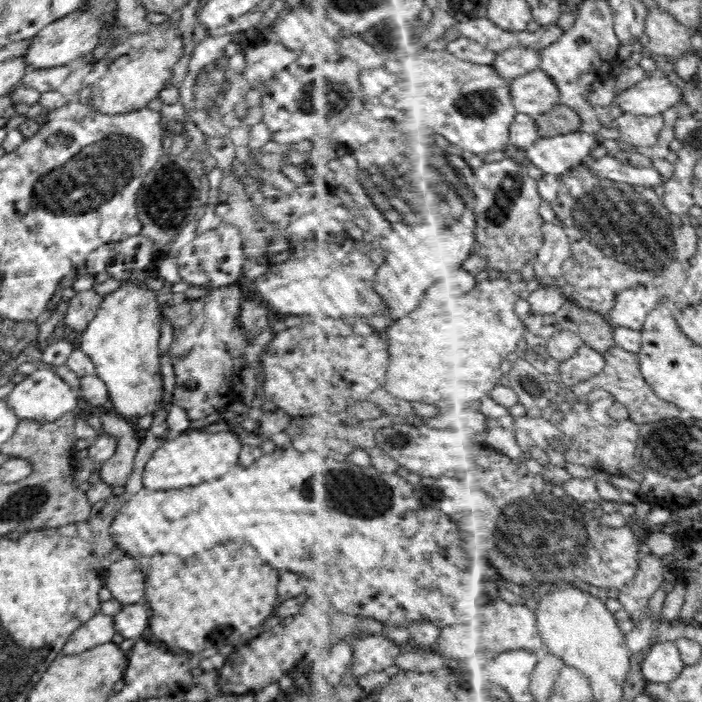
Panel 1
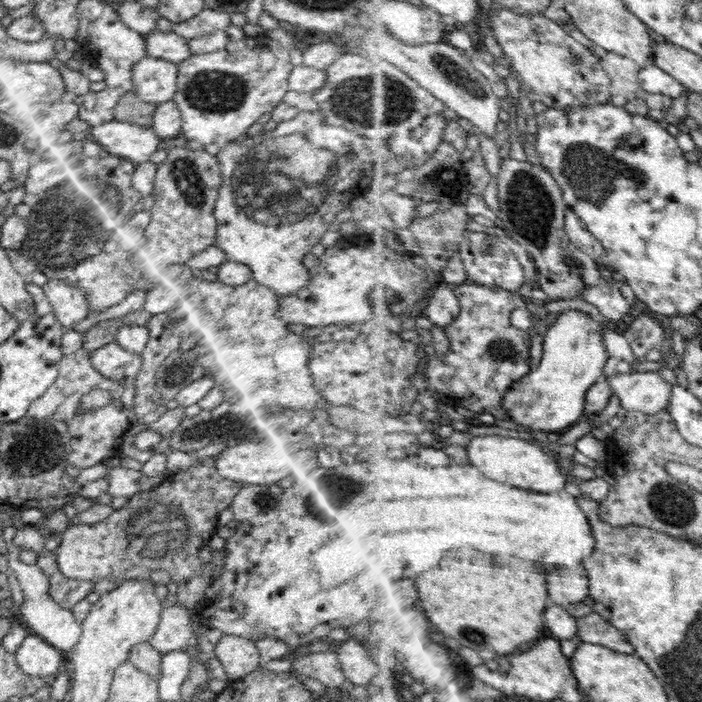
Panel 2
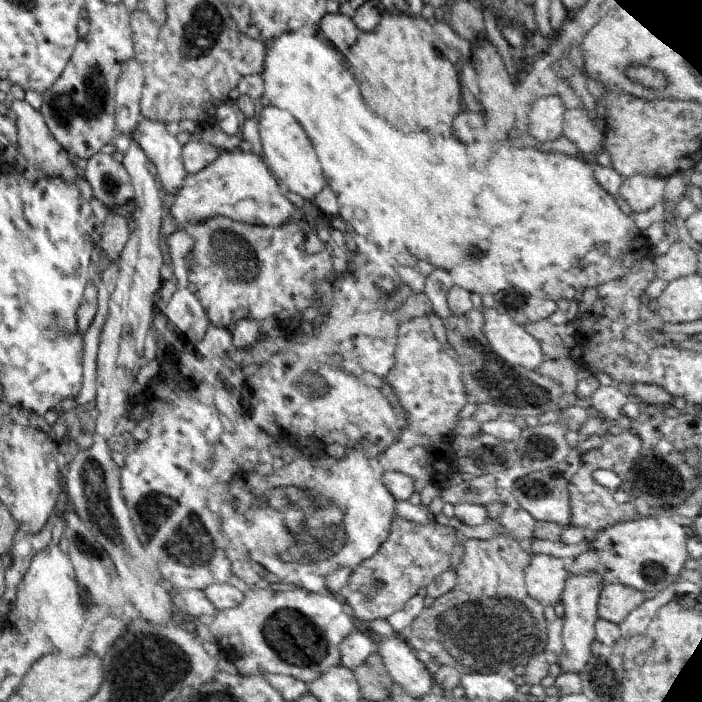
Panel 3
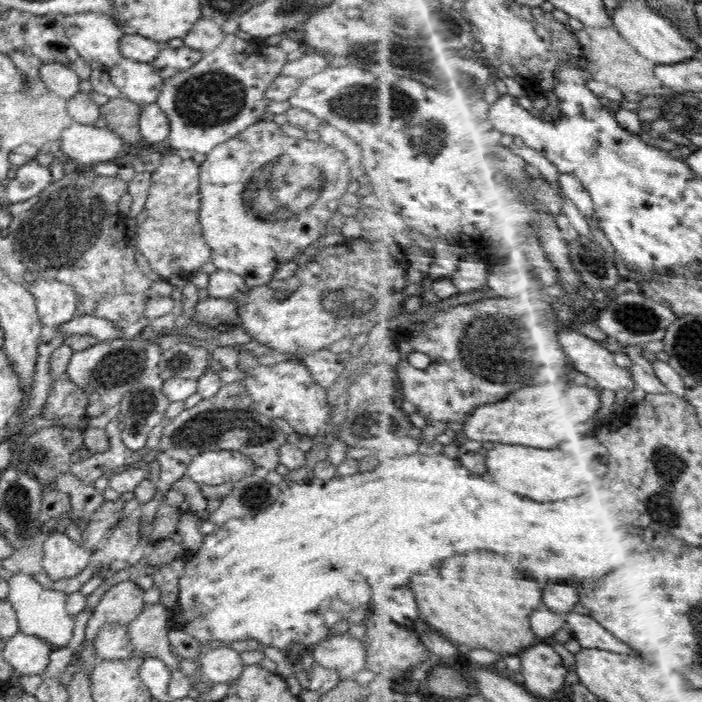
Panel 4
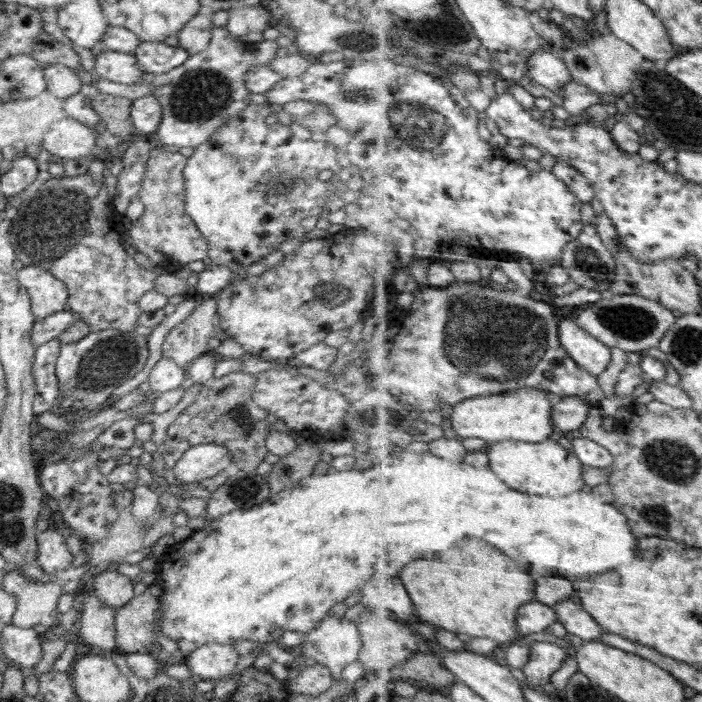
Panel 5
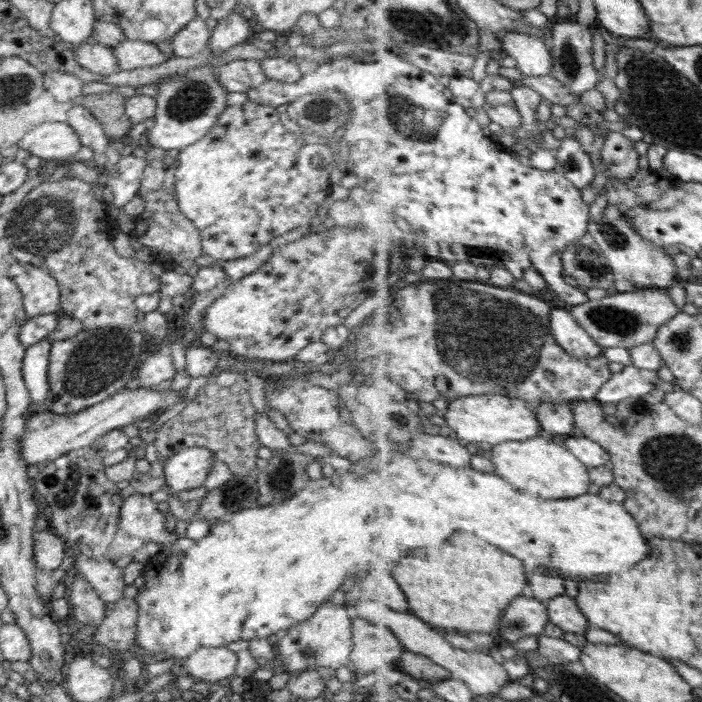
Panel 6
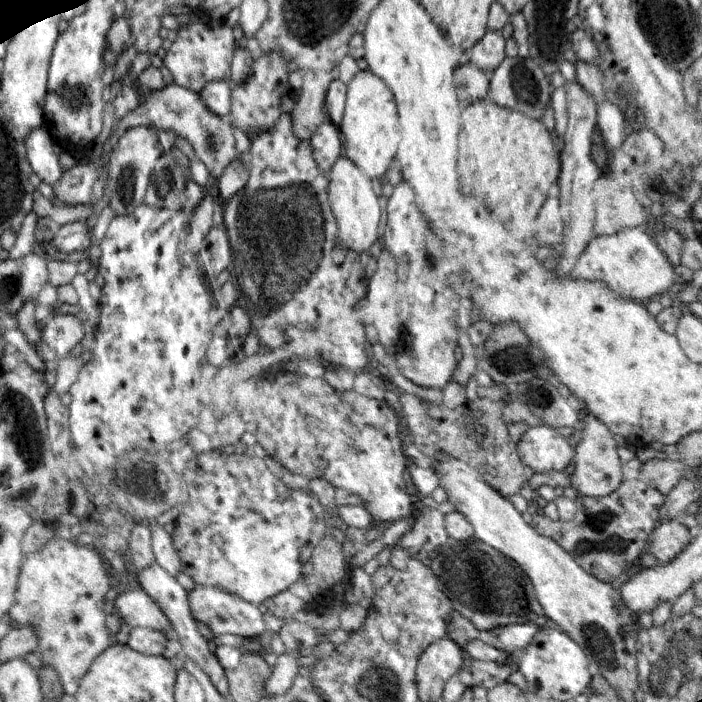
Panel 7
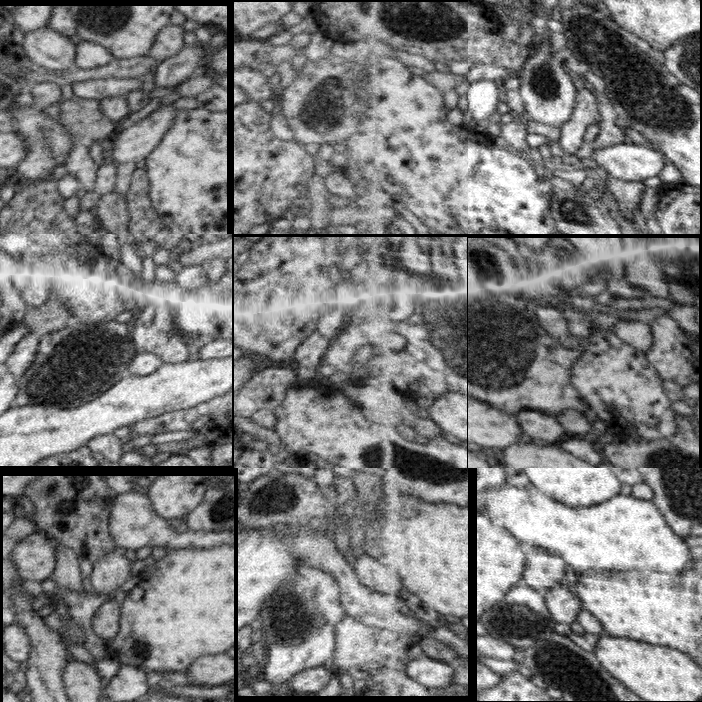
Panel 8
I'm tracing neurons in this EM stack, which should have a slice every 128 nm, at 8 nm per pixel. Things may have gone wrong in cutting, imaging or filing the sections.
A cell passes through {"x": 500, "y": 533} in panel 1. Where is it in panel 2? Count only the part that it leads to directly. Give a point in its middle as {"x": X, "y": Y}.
{"x": 164, "y": 530}

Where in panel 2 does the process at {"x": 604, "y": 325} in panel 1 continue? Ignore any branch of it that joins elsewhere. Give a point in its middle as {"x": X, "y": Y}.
{"x": 103, "y": 334}

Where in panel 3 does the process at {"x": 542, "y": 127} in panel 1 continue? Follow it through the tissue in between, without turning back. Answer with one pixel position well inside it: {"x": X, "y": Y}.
{"x": 376, "y": 683}

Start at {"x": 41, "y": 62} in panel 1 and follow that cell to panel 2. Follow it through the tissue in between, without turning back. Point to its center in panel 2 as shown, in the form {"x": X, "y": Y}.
{"x": 598, "y": 10}

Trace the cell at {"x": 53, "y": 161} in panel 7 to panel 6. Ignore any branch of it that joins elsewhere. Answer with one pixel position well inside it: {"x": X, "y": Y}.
{"x": 681, "y": 164}

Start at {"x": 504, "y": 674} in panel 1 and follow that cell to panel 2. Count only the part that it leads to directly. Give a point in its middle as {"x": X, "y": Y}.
{"x": 176, "y": 666}

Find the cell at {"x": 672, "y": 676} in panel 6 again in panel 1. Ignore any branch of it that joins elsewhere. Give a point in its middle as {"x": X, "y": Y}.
{"x": 72, "y": 686}

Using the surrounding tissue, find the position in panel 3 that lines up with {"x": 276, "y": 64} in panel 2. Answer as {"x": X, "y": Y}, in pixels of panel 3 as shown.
{"x": 228, "y": 616}

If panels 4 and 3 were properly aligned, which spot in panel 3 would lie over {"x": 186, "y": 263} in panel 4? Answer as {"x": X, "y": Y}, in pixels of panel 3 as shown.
{"x": 421, "y": 529}

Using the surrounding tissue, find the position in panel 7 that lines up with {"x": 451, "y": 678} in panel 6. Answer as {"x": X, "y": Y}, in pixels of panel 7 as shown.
{"x": 598, "y": 115}

